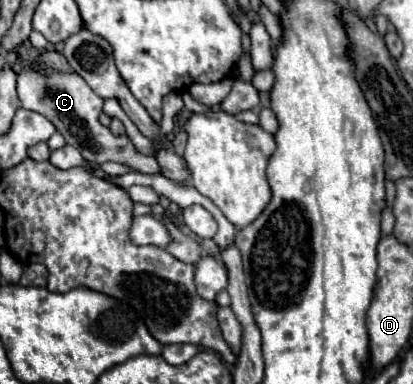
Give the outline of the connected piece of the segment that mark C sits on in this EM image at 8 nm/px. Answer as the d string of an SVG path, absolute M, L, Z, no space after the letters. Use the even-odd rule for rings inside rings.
M25 67L17 77L17 93L19 93L21 107L45 115L65 137L65 141L81 151L85 161L99 163L99 165L105 161L115 161L127 165L135 173L143 173L143 175L159 173L159 163L153 155L141 155L141 151L133 147L133 141L127 135L113 135L109 127L103 127L99 123L103 99L97 93L93 93L93 89L77 73L41 75L31 67Z

